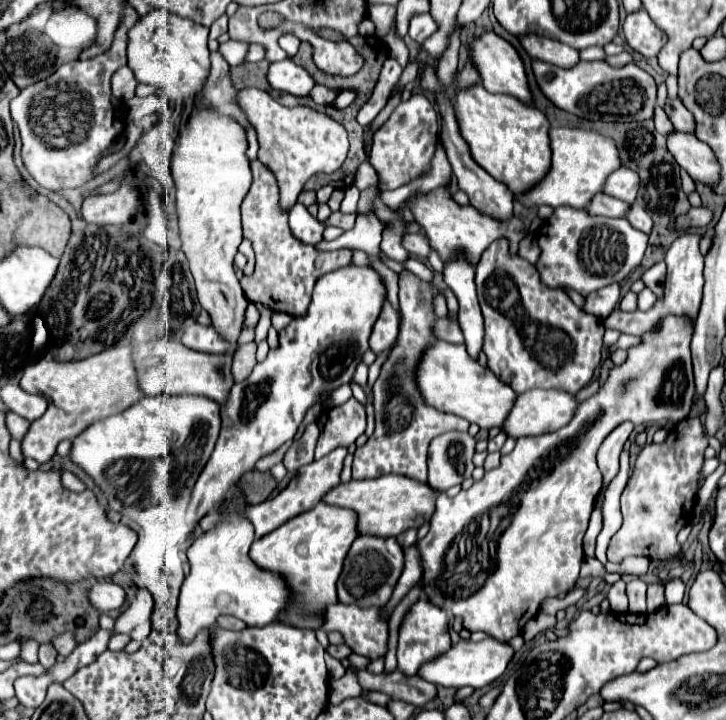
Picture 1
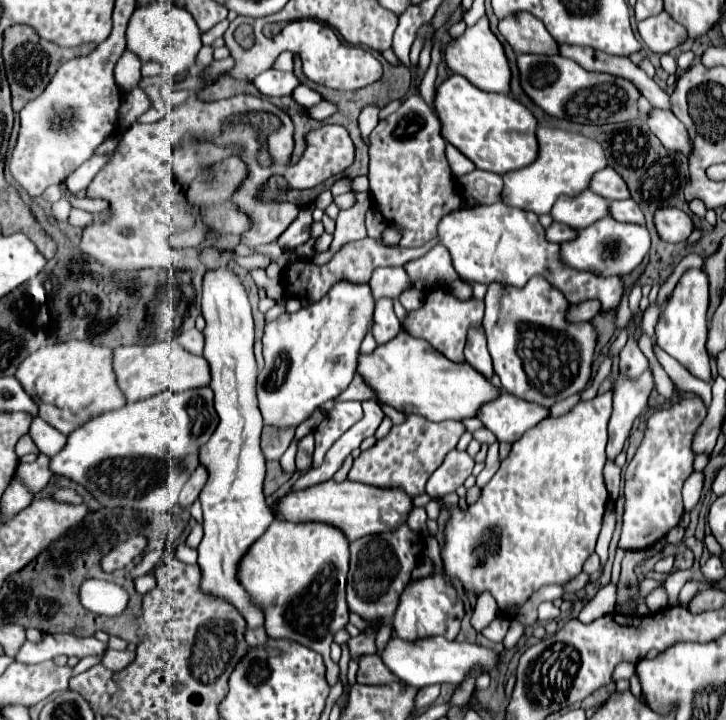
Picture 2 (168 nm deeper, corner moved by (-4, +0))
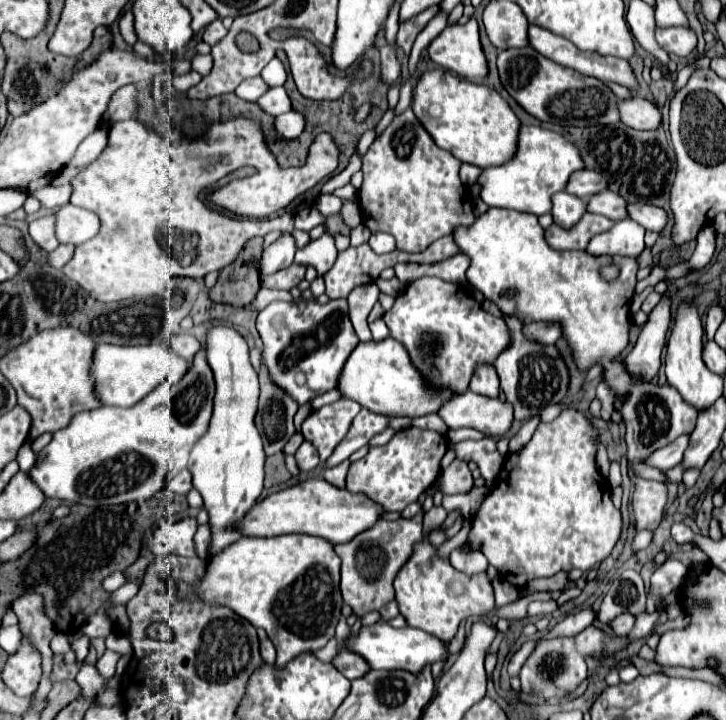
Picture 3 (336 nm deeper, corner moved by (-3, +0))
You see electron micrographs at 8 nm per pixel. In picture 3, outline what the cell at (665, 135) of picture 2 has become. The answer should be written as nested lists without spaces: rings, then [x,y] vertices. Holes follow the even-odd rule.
[[[631,97],[631,99],[623,99],[617,105],[619,109],[619,117],[621,123],[629,125],[631,129],[657,129],[659,121],[661,121],[661,113],[655,107],[653,101],[641,99],[641,97]]]

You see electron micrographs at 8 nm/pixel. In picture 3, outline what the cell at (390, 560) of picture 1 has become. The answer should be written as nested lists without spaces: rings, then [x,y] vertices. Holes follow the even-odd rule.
[[[411,519],[377,521],[371,529],[355,535],[351,541],[335,545],[335,553],[341,559],[341,595],[353,613],[363,617],[369,611],[377,611],[393,597],[393,579],[413,553],[413,545],[423,539],[423,525]]]

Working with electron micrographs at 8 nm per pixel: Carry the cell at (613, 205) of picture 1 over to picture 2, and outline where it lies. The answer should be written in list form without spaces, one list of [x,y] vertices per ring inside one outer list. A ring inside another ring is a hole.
[[[592,191],[580,193],[578,197],[560,197],[552,209],[552,219],[558,223],[564,223],[574,229],[584,229],[598,219],[604,219],[610,215],[610,201],[604,197],[598,197]]]

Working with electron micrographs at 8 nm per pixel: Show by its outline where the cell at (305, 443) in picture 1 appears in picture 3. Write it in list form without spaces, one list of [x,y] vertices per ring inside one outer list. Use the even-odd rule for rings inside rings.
[[[303,441],[301,447],[295,453],[297,465],[301,471],[313,471],[319,465],[319,457],[317,457],[317,449],[313,449],[313,445],[309,441]]]

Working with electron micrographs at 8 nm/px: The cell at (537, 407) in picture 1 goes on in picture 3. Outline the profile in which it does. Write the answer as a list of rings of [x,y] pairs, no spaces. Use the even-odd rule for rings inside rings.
[[[473,391],[453,395],[437,415],[449,429],[471,427],[487,437],[501,437],[513,423],[513,407],[501,399],[481,397]]]

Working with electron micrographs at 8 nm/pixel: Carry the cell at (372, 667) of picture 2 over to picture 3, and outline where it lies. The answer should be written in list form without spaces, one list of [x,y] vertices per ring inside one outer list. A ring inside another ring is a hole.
[[[341,647],[339,653],[335,655],[333,665],[335,665],[347,679],[363,677],[363,675],[369,671],[369,665],[367,665],[357,653],[351,653],[351,651],[343,649],[343,647]]]

